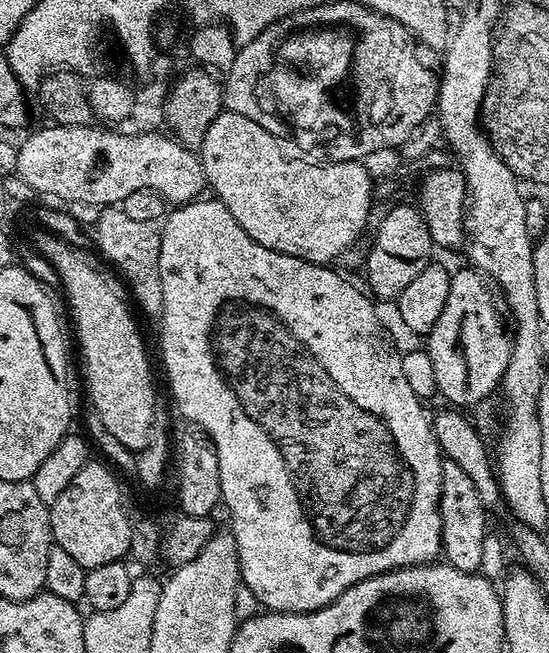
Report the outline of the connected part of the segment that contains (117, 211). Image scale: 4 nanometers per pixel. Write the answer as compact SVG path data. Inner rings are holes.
M104 206L97 214L94 232L99 255L122 277L131 299L138 308L140 303L146 315L159 317L162 302L162 284L158 278L160 228L150 222L137 222L135 218L129 218L119 206Z

